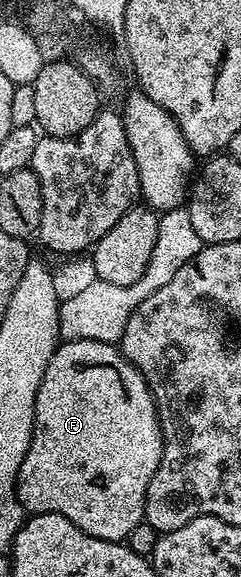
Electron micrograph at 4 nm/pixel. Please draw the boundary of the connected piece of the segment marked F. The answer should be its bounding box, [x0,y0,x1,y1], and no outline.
[18,340,162,542]

